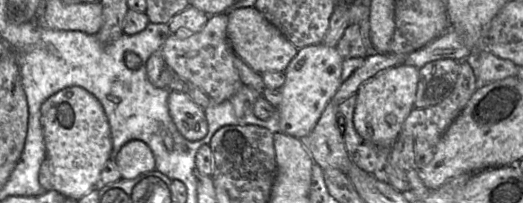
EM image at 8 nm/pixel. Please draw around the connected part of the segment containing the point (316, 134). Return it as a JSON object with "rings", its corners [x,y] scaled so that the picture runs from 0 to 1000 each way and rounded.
{"rings":[[[633,493],[598,640],[574,690],[600,803],[616,833],[633,823],[663,857],[675,798],[662,739],[654,635],[646,601],[646,512]]]}

